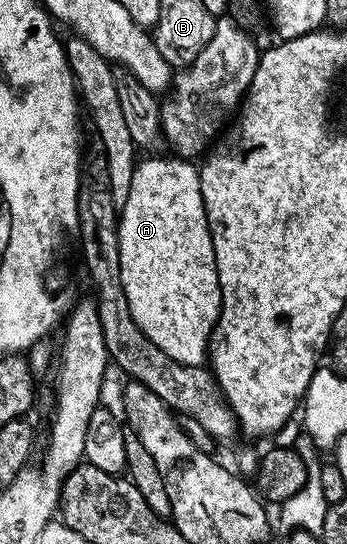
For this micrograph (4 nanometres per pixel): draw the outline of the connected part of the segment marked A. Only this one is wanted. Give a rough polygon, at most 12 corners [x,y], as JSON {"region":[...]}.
{"region":[[135,164],[119,212],[133,321],[208,358],[217,261],[199,167]]}

